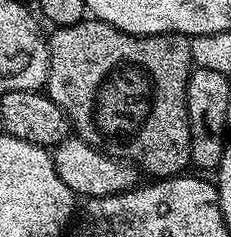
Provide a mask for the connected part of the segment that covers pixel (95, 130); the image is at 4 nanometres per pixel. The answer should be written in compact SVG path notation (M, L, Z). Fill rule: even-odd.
M85 17L79 23L69 27L56 27L53 35L47 36L48 40L48 82L46 84L46 93L58 105L58 109L64 111L68 118L71 130L75 138L86 141L92 147L103 148L104 135L112 142L110 151L115 158L121 161L127 161L135 165L141 172L144 171L148 177L156 179L170 179L174 175L179 175L191 164L190 157L190 125L188 124L188 106L186 105L186 85L188 84L188 75L194 70L194 64L190 57L189 36L186 35L131 35L125 31L119 31L114 25L104 23L101 19Z

